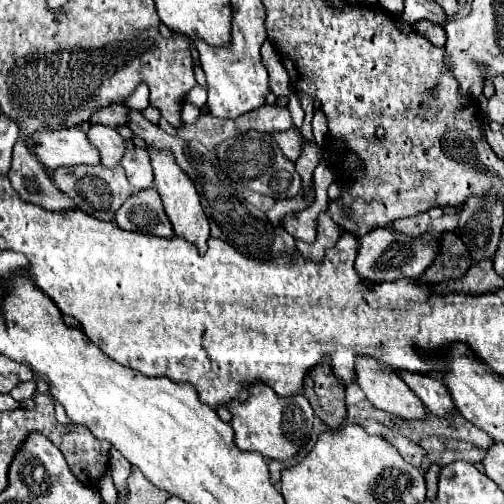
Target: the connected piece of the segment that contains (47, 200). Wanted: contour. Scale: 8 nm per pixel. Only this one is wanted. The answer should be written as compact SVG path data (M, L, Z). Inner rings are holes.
M20 141L14 147L14 157L12 157L12 167L8 171L8 179L12 183L12 189L28 203L44 207L48 211L78 209L78 205L54 185L54 181L48 177L44 167L28 159L28 151L20 147Z

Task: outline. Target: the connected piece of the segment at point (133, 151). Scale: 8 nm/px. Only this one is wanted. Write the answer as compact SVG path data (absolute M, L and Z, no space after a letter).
M126 141L126 151L120 161L120 165L126 171L126 177L134 191L142 191L148 187L154 187L152 183L152 167L148 165L148 151L134 141Z

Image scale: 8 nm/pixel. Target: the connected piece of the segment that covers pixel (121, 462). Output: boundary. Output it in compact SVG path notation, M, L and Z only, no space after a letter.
M114 447L110 451L110 469L112 469L112 477L114 477L114 485L116 485L118 493L124 495L126 493L126 479L130 475L132 465Z

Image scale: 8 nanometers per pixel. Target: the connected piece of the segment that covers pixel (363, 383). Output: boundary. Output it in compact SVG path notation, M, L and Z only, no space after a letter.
M368 357L356 359L356 383L366 393L368 401L382 411L404 419L426 419L428 411L414 391L388 367L374 369L378 363Z

